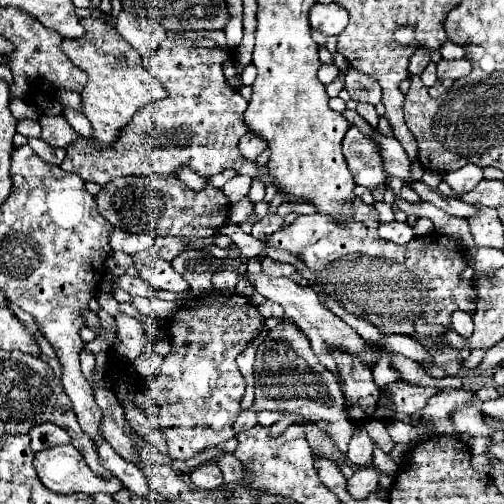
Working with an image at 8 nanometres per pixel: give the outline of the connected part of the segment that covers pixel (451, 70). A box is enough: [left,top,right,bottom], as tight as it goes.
[436,58,472,80]

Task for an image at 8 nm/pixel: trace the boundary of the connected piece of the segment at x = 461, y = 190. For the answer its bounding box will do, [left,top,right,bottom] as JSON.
[444,164,482,198]

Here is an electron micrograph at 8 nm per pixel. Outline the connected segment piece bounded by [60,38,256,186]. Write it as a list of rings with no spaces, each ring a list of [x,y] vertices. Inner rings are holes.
[[[166,38],[156,48],[154,54],[142,58],[142,64],[168,90],[168,96],[164,100],[158,100],[138,110],[136,116],[128,122],[128,126],[118,134],[112,146],[94,148],[90,140],[80,136],[74,144],[66,146],[66,158],[60,166],[66,172],[80,174],[86,182],[96,182],[102,186],[120,176],[158,176],[158,174],[176,176],[182,166],[190,166],[196,174],[204,178],[210,178],[226,168],[234,168],[238,174],[256,178],[256,164],[244,160],[238,152],[238,142],[248,131],[243,122],[243,114],[248,102],[234,88],[230,88],[230,84],[226,84],[222,66],[230,58],[234,58],[234,48],[230,46],[218,46],[218,44],[198,46],[194,42],[176,42]]]

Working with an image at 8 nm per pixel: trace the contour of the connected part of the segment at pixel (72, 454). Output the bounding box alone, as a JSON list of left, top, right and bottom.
[34,444,122,494]

